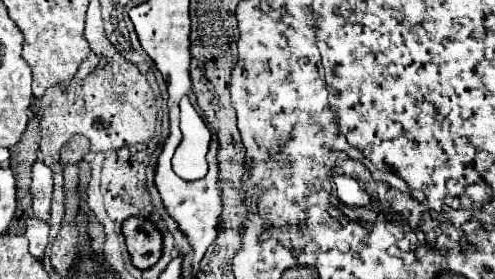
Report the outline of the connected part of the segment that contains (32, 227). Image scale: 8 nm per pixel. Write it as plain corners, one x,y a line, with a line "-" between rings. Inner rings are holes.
28,218
26,220
26,238
30,242
30,254
34,258
42,258
44,254
44,248
48,246
50,242
50,236
48,236
48,230
50,226
44,222
44,220
38,220
38,218

